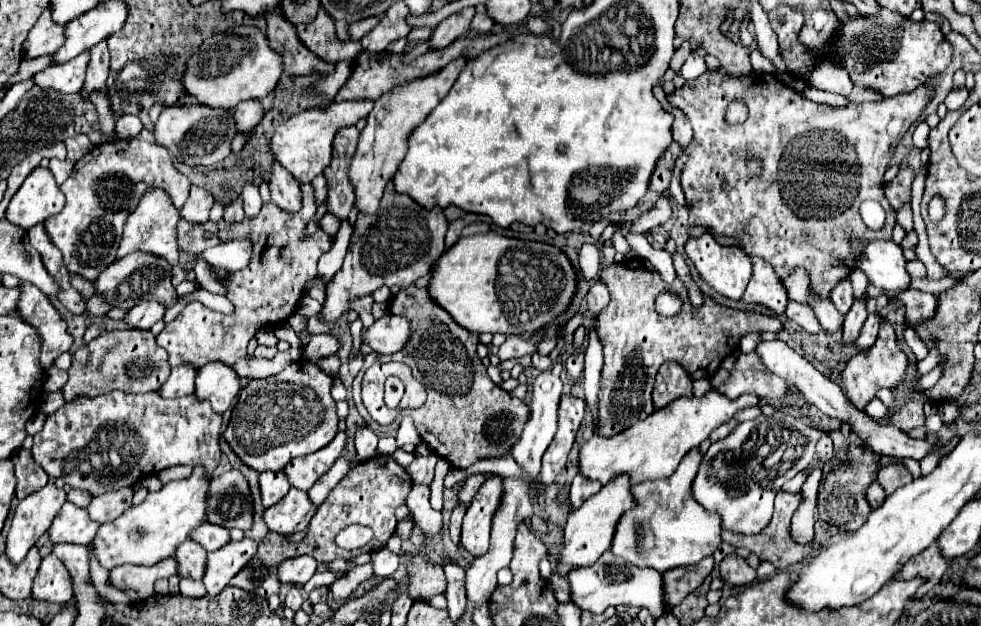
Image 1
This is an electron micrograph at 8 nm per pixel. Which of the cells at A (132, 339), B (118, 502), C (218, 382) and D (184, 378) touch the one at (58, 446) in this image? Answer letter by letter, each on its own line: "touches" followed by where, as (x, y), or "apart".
A: touches (112, 391)
B: touches (113, 491)
C: touches (208, 402)
D: touches (174, 397)

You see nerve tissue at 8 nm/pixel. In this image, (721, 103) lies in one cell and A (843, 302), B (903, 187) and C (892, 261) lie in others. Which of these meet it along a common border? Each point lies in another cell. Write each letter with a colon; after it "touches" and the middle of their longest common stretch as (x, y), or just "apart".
A: touches (836, 284)
B: touches (887, 201)
C: touches (867, 244)

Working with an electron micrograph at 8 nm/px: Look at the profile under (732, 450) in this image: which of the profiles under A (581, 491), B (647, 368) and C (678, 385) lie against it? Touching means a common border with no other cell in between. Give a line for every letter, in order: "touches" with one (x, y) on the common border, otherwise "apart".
A: apart
B: apart
C: apart

